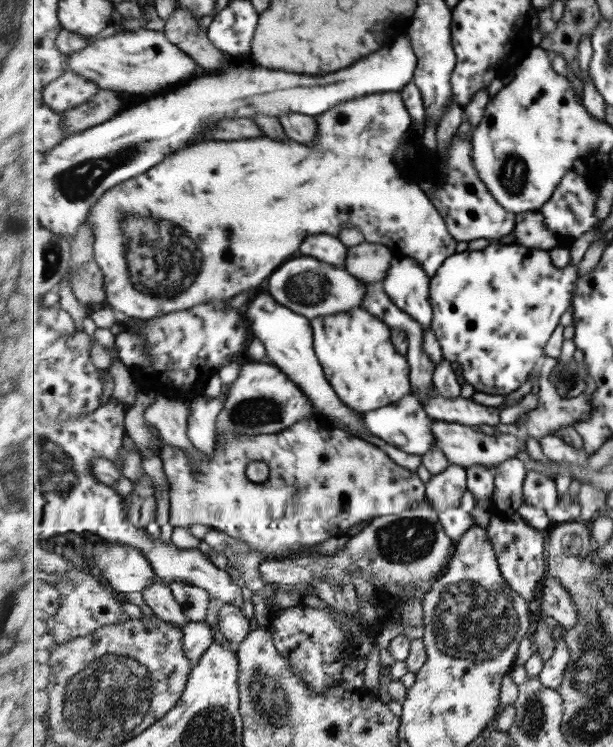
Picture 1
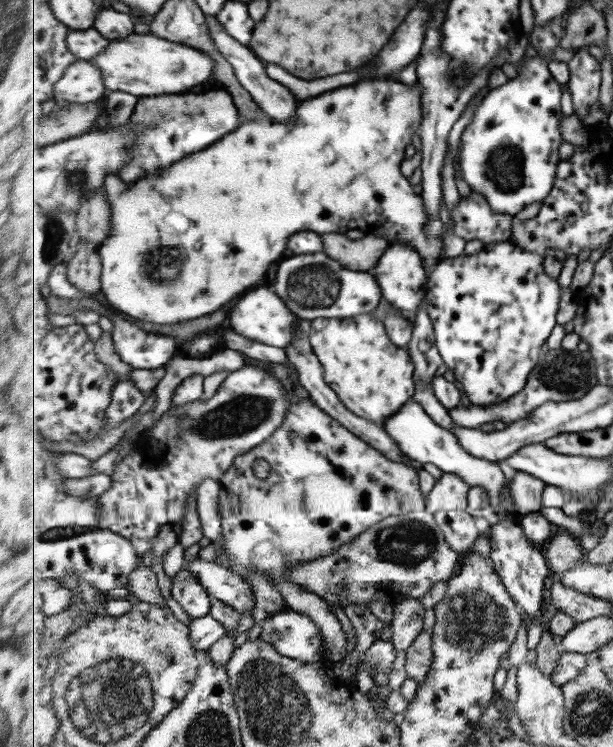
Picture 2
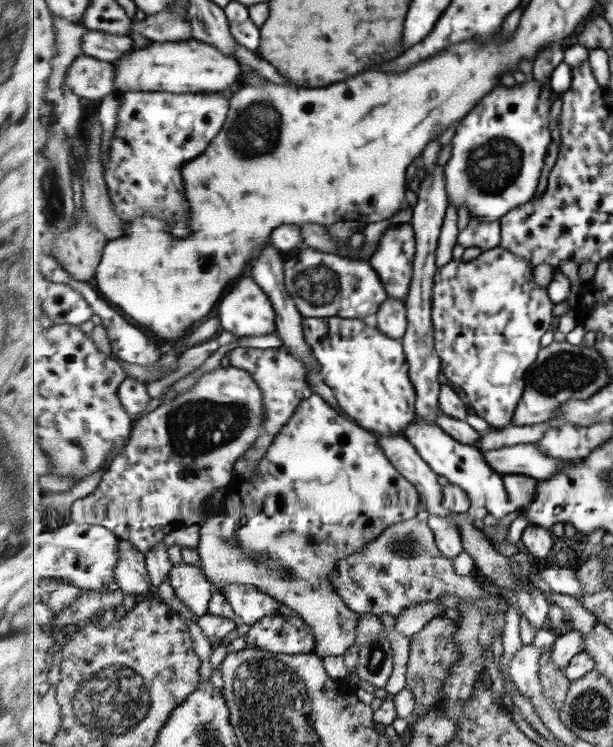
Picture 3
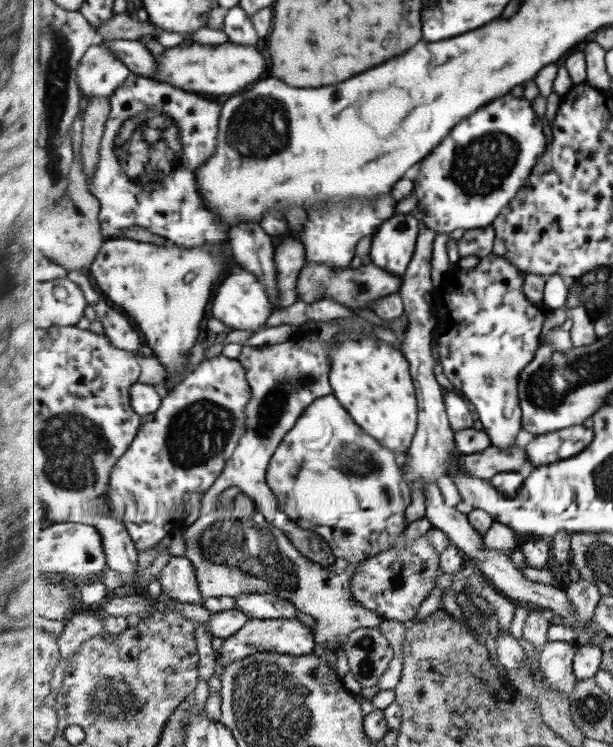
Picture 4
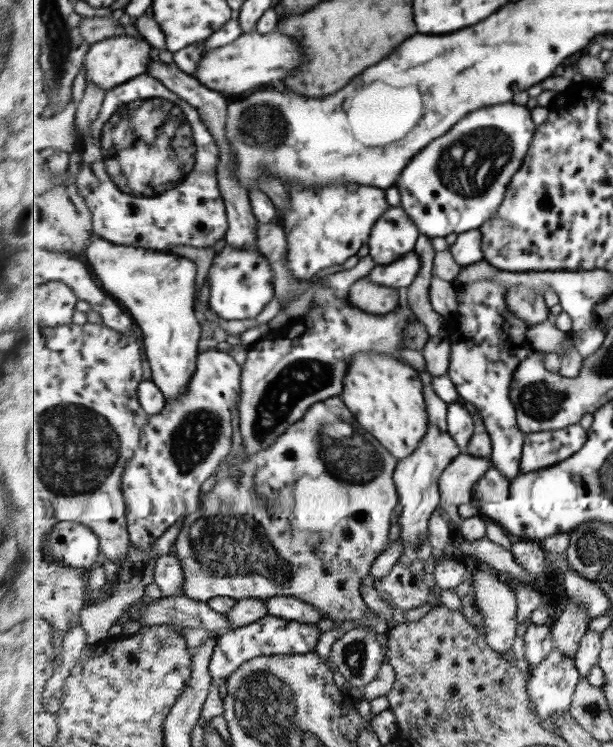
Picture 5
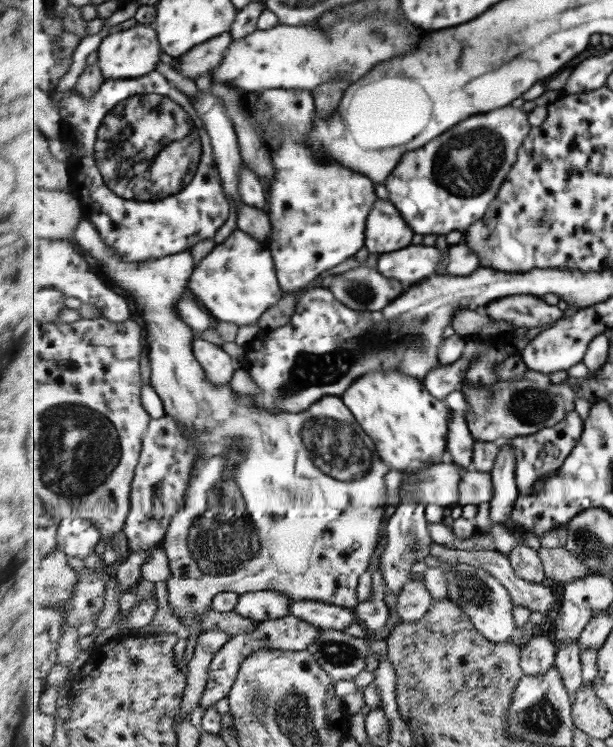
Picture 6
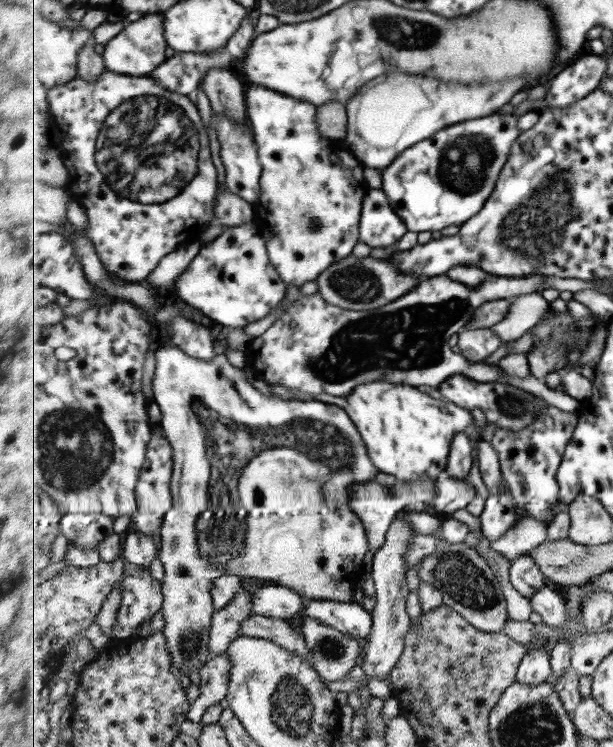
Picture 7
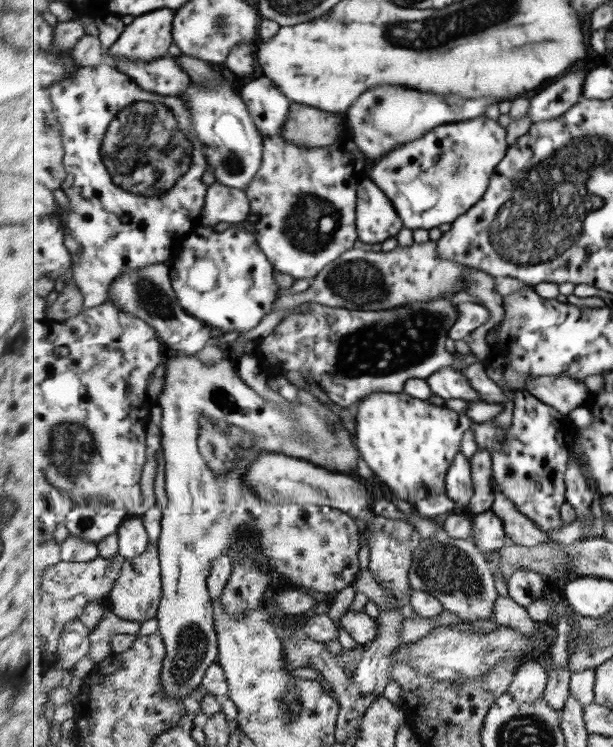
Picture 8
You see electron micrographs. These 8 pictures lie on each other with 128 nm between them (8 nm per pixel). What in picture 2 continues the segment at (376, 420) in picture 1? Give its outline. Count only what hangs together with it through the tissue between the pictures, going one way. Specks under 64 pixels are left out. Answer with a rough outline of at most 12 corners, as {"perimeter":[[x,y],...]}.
{"perimeter":[[414,398],[383,428],[410,459],[485,487],[500,508],[505,474],[471,456]]}

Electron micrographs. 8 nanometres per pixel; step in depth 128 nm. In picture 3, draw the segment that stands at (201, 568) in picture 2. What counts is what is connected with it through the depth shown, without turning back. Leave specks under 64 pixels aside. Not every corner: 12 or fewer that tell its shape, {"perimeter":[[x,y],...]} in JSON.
{"perimeter":[[230,584],[219,592],[244,629],[280,614],[282,602],[256,586]]}

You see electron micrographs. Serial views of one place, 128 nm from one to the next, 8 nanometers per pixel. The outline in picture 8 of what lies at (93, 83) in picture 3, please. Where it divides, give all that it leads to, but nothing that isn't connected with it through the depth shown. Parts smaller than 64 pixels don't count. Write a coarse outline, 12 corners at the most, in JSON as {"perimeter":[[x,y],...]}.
{"perimeter":[[177,11],[137,17],[110,48],[133,63],[162,59]]}

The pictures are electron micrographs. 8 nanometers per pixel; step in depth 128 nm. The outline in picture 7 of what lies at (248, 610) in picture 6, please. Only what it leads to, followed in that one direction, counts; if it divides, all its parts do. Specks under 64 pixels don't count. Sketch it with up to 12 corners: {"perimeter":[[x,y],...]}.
{"perimeter":[[279,585],[251,590],[253,614],[288,619],[299,614],[303,598]]}

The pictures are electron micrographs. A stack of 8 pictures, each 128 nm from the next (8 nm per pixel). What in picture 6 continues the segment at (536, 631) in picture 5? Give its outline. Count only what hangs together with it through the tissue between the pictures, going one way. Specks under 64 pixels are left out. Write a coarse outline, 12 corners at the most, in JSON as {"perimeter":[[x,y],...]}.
{"perimeter":[[543,635],[522,649],[525,674],[555,666],[558,646]]}

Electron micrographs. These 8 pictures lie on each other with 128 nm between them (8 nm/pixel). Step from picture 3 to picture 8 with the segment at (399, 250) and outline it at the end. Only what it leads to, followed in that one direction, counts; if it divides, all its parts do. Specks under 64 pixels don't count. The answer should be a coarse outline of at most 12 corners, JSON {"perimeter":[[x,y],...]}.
{"perimeter":[[370,178],[358,186],[358,238],[381,244],[404,227]]}

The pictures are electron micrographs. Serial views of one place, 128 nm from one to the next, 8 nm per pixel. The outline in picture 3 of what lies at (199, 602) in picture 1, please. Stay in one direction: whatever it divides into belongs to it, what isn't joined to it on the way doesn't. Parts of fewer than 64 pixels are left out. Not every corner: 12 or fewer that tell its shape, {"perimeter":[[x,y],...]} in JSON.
{"perimeter":[[177,563],[175,594],[198,616],[209,613],[215,588],[201,568]]}

